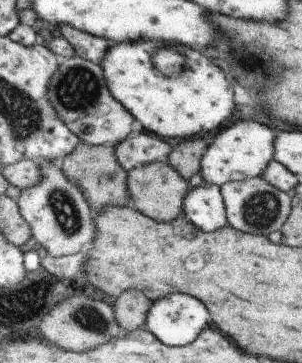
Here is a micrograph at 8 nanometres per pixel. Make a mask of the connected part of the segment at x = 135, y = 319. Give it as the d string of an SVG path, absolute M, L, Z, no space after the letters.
M129 289L114 302L115 319L127 332L135 331L146 325L151 305L153 301L145 293L137 289Z

